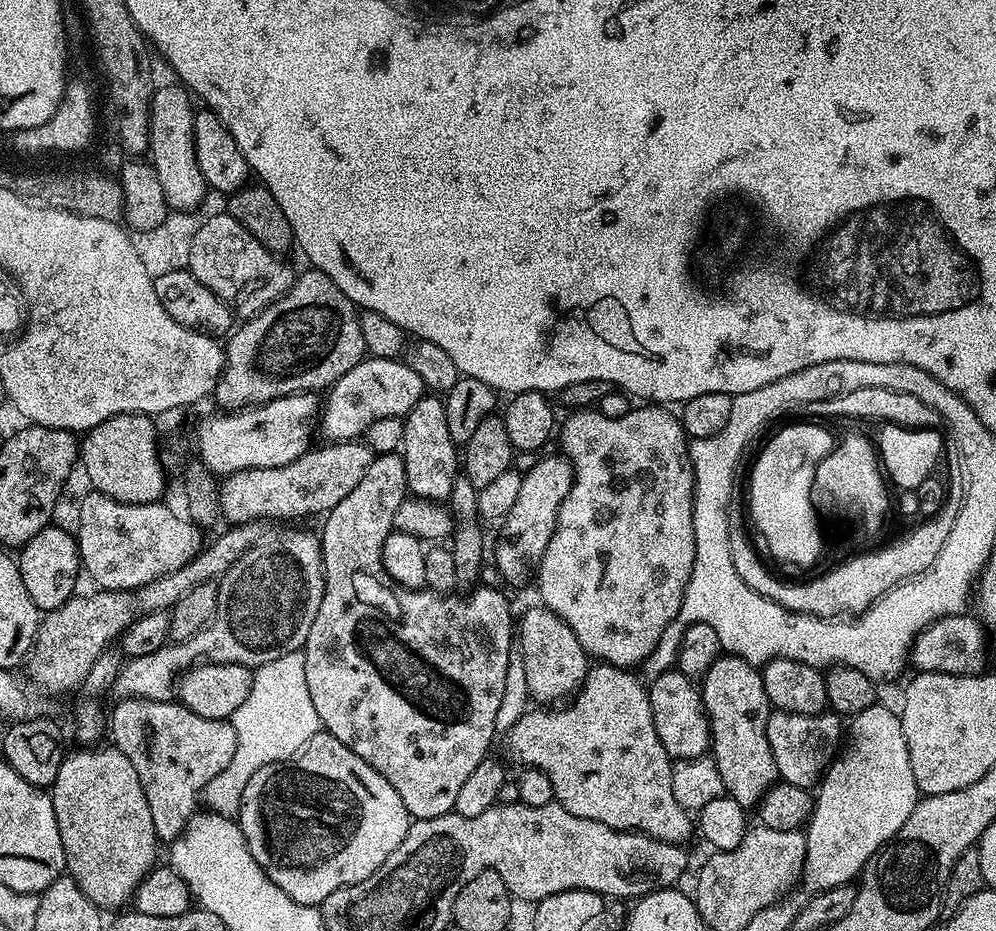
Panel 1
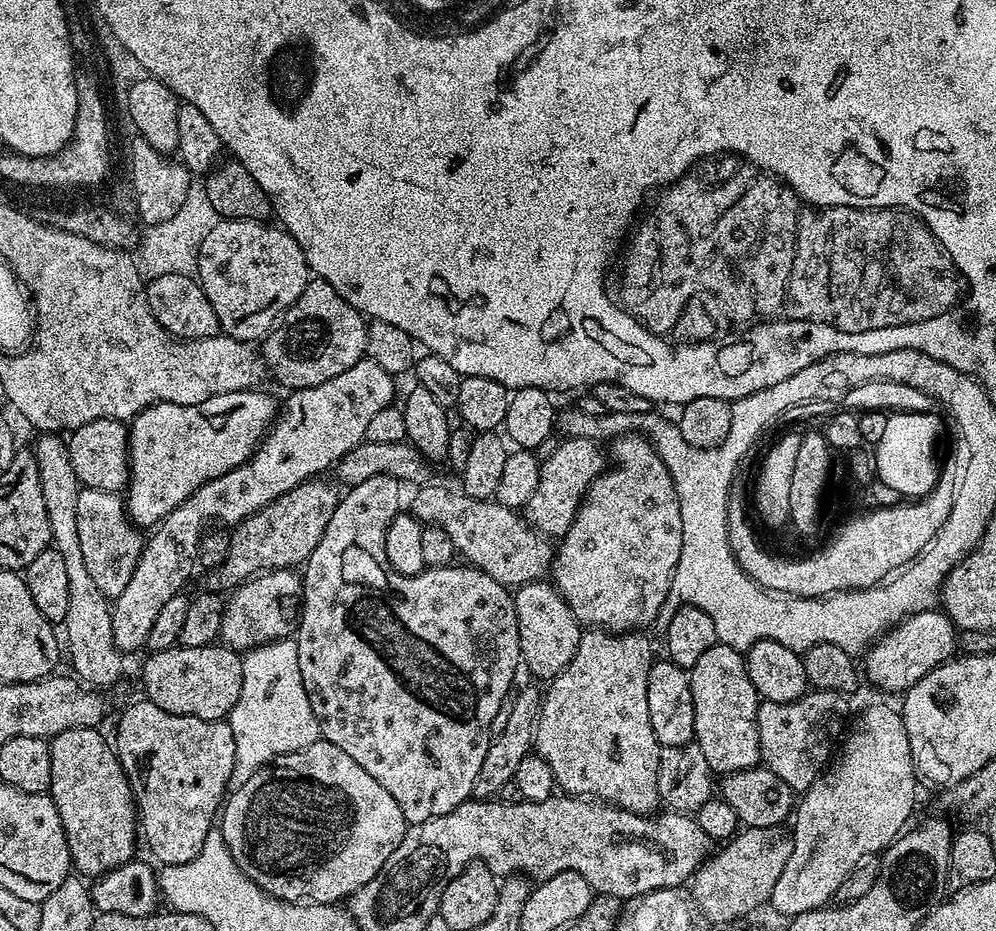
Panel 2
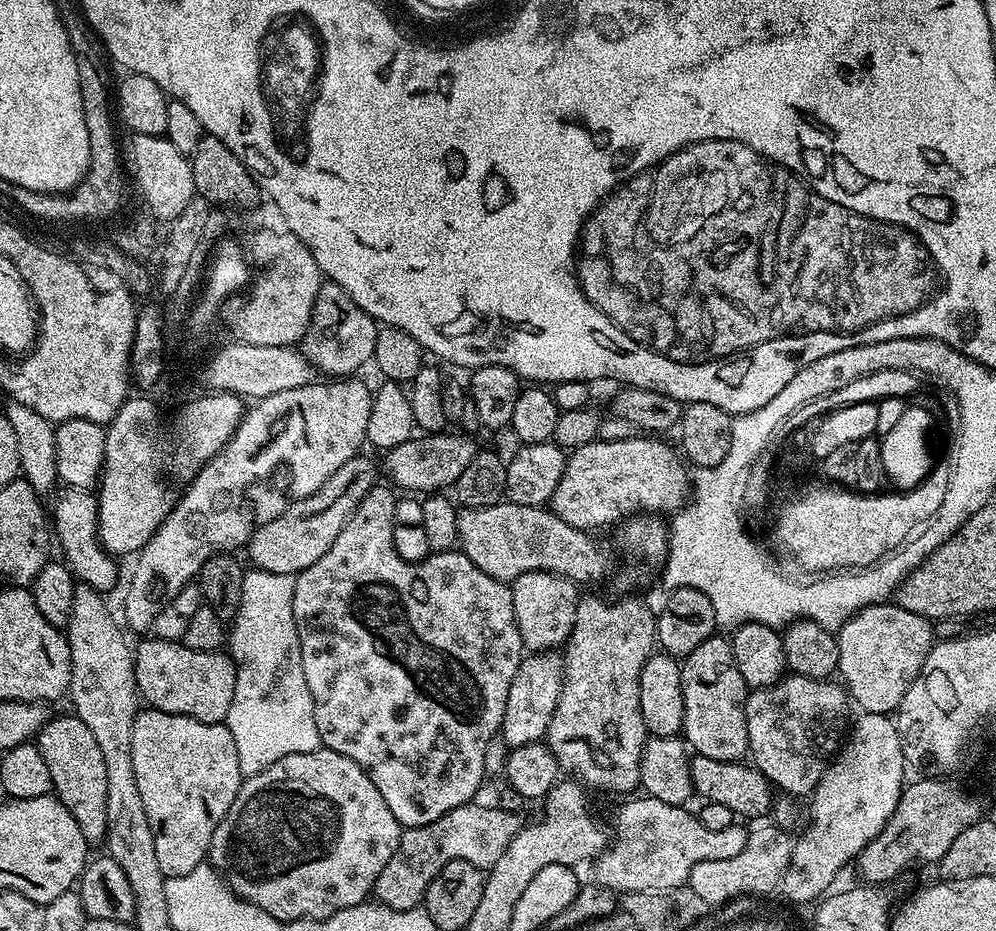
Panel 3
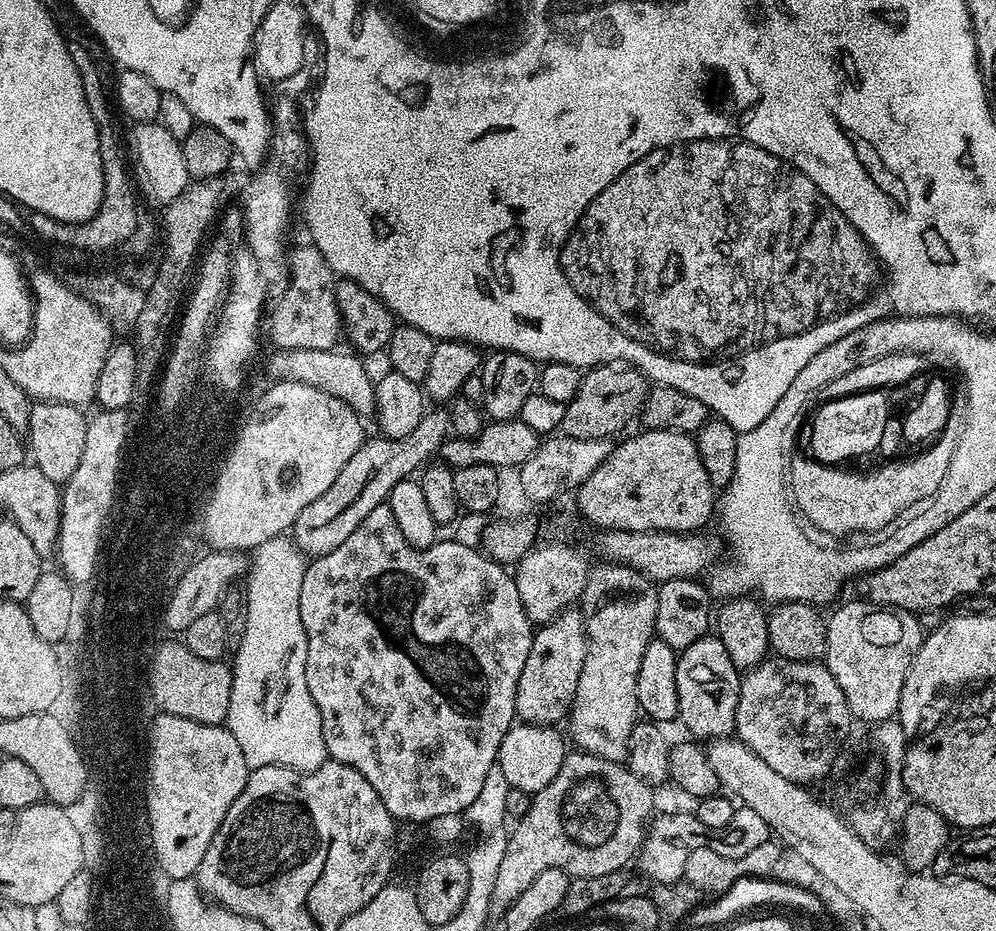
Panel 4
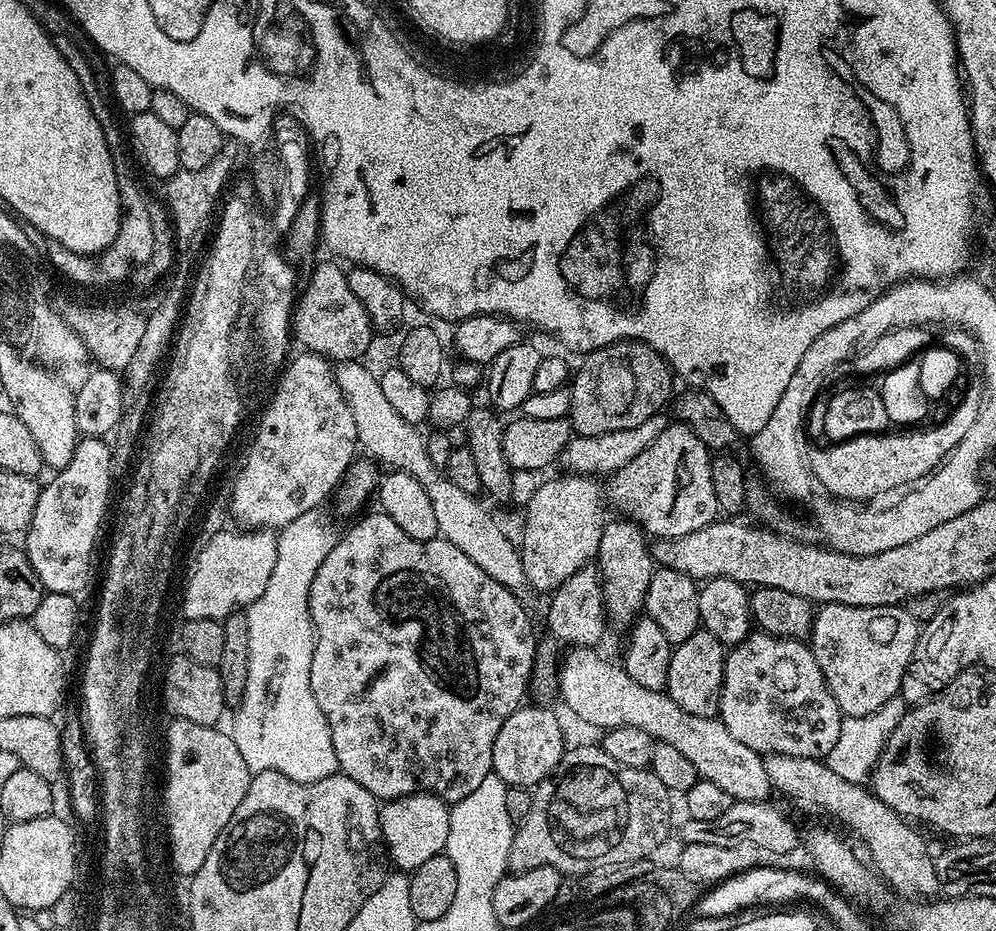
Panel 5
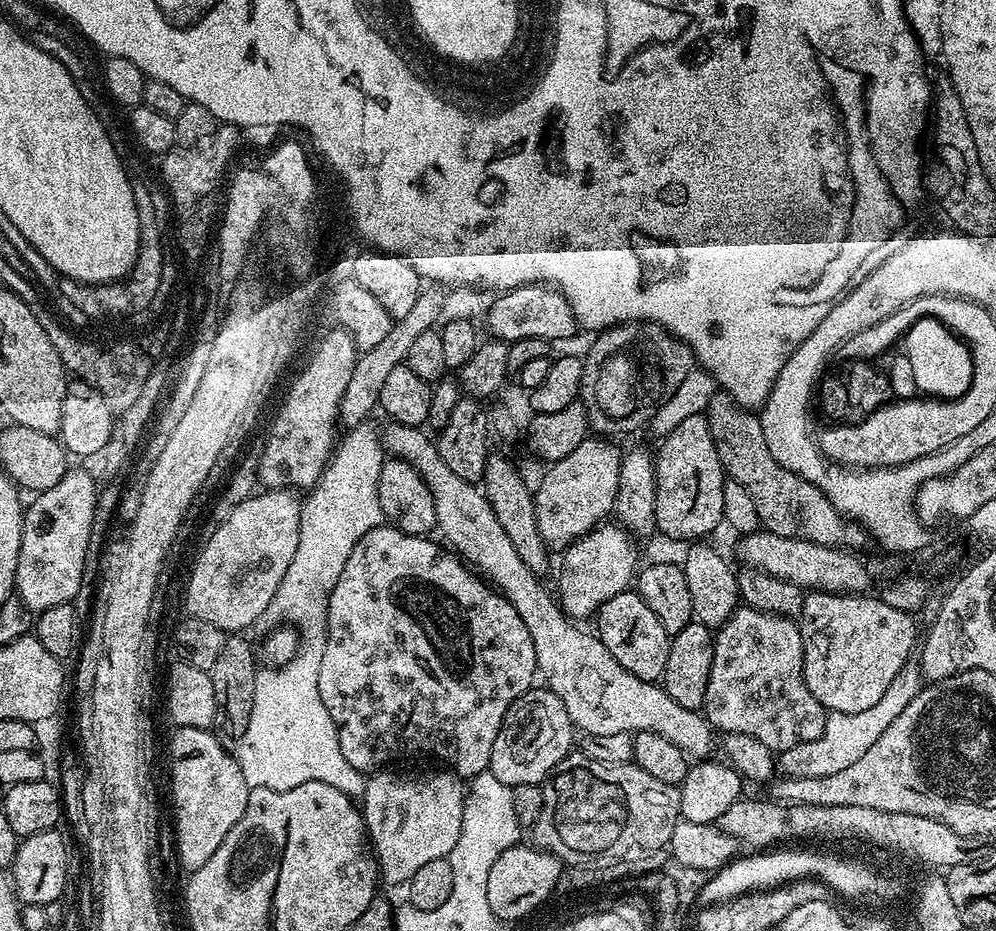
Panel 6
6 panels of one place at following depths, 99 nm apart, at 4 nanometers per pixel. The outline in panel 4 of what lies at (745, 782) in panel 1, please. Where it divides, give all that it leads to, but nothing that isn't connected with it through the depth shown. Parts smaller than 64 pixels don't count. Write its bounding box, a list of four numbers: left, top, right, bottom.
[676,634,742,742]

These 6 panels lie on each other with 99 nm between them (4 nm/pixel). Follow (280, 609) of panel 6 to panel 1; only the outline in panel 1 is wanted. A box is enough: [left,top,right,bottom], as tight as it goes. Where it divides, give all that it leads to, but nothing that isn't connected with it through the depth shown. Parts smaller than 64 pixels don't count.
[202,651,321,818]

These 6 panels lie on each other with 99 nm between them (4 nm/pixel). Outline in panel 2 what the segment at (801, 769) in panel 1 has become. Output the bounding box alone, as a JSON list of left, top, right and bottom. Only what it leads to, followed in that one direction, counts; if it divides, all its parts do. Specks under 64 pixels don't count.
[758,690,848,793]

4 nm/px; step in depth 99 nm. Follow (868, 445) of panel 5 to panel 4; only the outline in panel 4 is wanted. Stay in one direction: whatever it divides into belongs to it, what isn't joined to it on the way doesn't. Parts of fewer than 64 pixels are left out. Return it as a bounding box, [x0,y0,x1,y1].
[786,410,965,536]

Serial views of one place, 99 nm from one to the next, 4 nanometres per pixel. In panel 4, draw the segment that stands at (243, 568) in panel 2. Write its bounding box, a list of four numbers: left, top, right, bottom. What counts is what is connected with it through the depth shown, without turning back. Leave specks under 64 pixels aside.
[290,406,451,558]

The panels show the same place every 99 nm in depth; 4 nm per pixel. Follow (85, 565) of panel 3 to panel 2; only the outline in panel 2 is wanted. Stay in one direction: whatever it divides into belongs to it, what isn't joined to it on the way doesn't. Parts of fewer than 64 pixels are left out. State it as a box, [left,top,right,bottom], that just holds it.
[78,487,146,598]

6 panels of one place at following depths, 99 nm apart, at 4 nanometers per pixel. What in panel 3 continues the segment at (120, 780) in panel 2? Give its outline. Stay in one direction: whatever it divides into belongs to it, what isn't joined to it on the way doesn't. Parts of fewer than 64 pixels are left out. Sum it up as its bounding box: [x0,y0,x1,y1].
[34,714,106,846]

